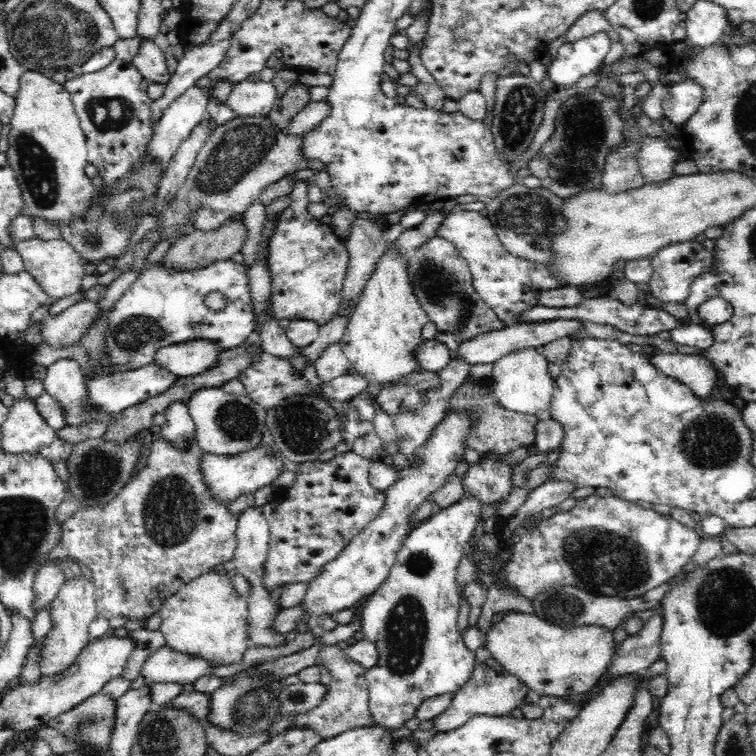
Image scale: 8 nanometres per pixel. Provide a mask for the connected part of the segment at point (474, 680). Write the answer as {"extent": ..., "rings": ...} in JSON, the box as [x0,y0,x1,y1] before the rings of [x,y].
{"extent":[432,663,530,733],"rings":[[[480,663],[475,666],[472,676],[468,682],[464,683],[461,689],[458,689],[452,697],[448,710],[444,710],[440,716],[436,716],[432,720],[432,730],[436,733],[448,732],[464,726],[470,718],[474,718],[480,714],[487,716],[508,716],[511,711],[524,704],[523,699],[526,694],[530,694],[529,688],[520,682],[513,674],[496,673],[490,667],[486,667],[484,672],[480,670]]]}

